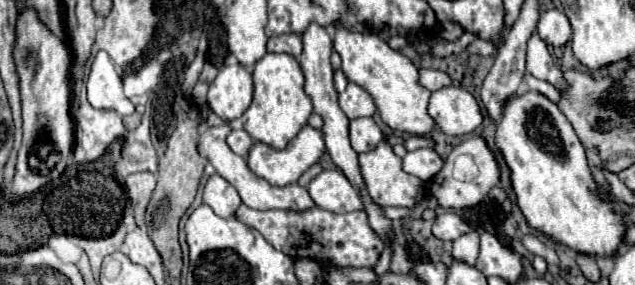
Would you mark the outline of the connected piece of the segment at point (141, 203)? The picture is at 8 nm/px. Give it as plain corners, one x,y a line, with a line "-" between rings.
151,172
131,174
125,178
125,188
127,188
127,196
131,200
135,222
141,230
145,230
143,216
145,216
145,208
149,204
153,188
155,188
155,174
151,174

